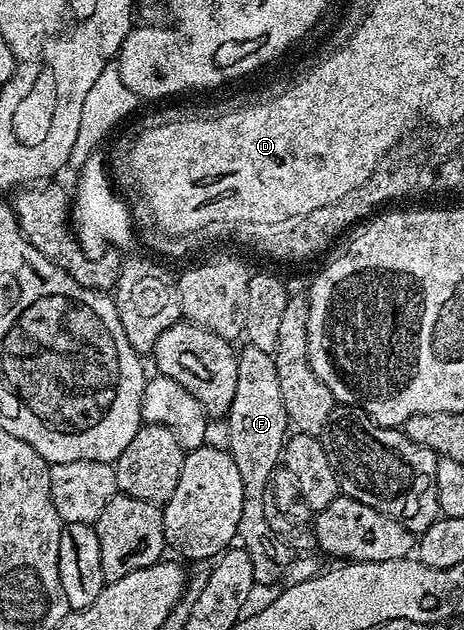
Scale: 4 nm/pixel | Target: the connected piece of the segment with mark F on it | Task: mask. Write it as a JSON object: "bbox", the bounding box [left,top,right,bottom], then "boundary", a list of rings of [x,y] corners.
{"bbox":[226,344,294,587],"boundary":[[[249,344],[243,348],[236,358],[238,387],[234,403],[226,414],[230,427],[230,443],[226,448],[238,467],[238,475],[242,475],[242,545],[253,560],[255,584],[262,587],[275,581],[283,582],[284,572],[294,560],[294,550],[272,534],[264,518],[264,502],[270,493],[272,472],[281,464],[284,446],[290,436],[290,418],[282,403],[282,387],[278,383],[273,354],[258,351],[258,347]]]}

